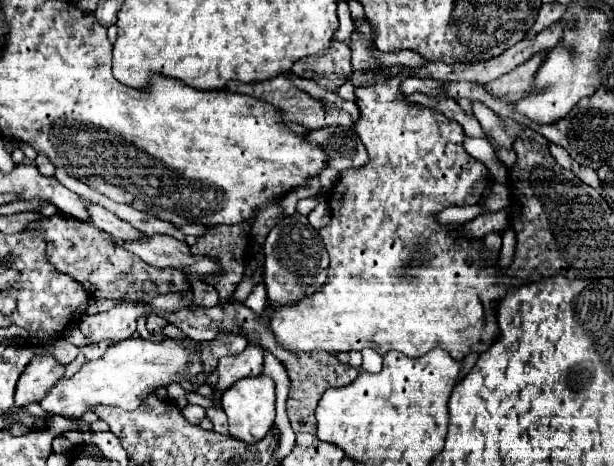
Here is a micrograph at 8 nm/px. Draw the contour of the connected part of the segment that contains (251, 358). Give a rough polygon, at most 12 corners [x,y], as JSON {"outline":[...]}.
{"outline":[[246,346],[218,362],[218,382],[224,392],[240,378],[262,372],[262,348]]}

